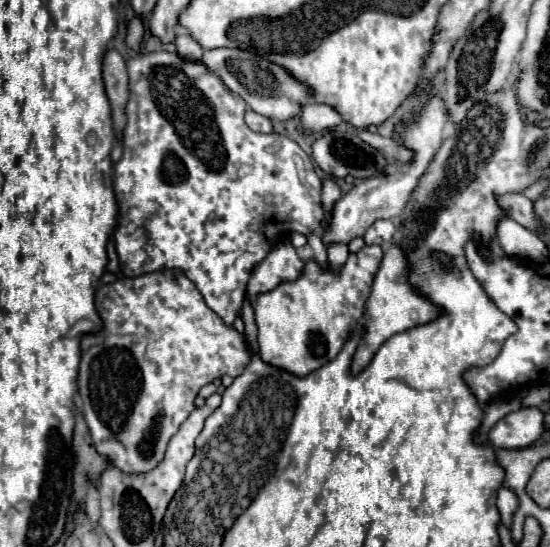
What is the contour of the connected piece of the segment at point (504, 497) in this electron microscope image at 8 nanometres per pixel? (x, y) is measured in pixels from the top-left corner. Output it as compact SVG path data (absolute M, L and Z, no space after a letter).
M498 490L498 498L496 498L496 506L502 518L502 524L506 524L510 528L510 518L514 514L514 510L518 508L518 498L514 492L510 490Z

